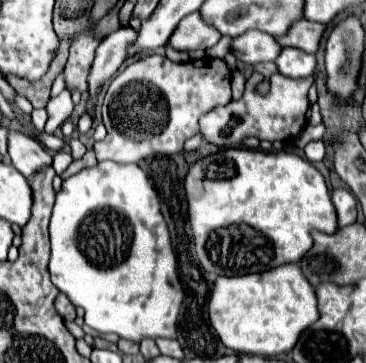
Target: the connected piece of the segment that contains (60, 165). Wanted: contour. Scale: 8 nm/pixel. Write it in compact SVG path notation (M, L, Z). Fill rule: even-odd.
M57 152L57 154L53 156L53 168L55 168L57 174L65 172L71 162L73 162L73 158L71 158L71 154L67 154L67 152Z

